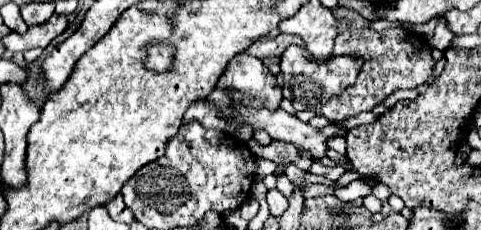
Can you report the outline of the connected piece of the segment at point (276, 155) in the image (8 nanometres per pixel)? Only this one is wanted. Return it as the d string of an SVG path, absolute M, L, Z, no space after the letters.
M250 139L246 145L248 145L248 149L250 149L256 157L266 157L266 159L274 161L276 165L280 165L280 163L294 163L296 167L300 167L300 169L304 169L304 171L308 171L310 165L312 165L312 159L310 159L310 157L302 157L302 155L298 153L298 149L294 149L294 145L290 145L290 143L272 141L270 145L262 147L262 145L258 145L254 139Z

